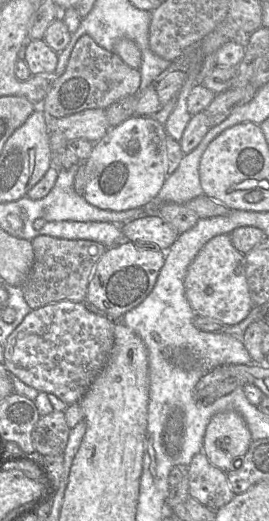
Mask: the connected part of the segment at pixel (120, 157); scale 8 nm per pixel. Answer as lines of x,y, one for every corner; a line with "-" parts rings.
132,116
111,128
101,140
93,144
90,156
84,161
84,199
97,208
111,211
127,211
151,202
168,175
167,136
164,125
153,117

